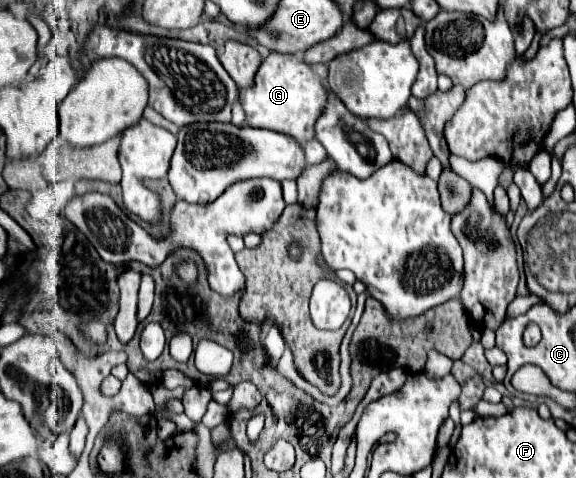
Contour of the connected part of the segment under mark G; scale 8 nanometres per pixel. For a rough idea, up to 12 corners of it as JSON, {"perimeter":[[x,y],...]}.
{"perimeter":[[269,53],[239,101],[251,127],[305,143],[327,65]]}

